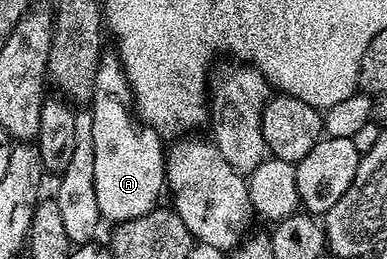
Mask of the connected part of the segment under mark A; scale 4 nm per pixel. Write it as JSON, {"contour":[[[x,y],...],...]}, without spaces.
{"contour":[[[106,54],[98,65],[92,97],[92,145],[95,150],[95,190],[103,221],[121,222],[148,214],[164,196],[166,152],[163,137],[132,114],[130,84],[117,55]]]}

